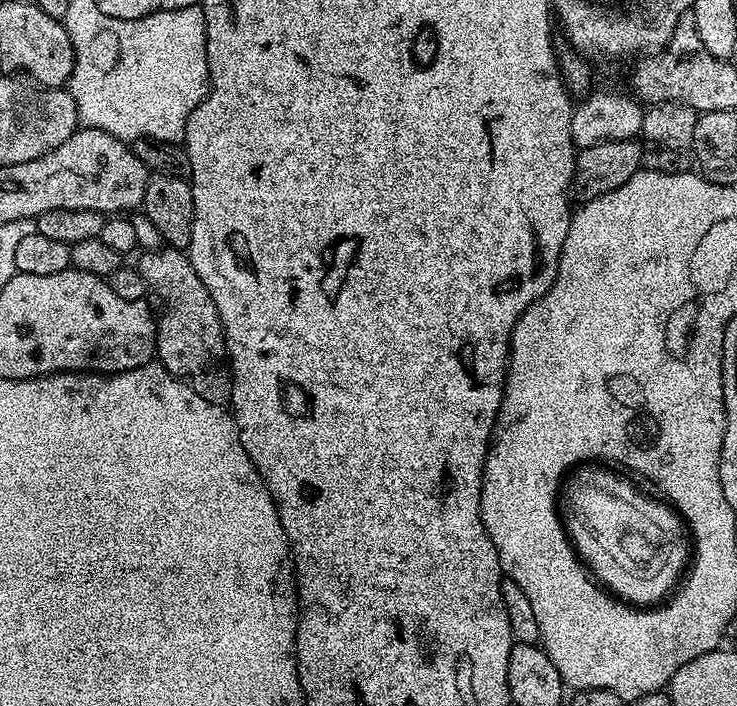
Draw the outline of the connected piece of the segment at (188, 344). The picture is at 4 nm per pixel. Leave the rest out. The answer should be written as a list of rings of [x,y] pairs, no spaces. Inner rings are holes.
[[[161,246],[155,250],[145,251],[143,255],[144,257],[138,261],[142,278],[153,293],[157,292],[164,299],[164,317],[159,317],[156,325],[156,356],[159,363],[164,365],[164,369],[171,376],[176,376],[182,383],[189,384],[194,394],[206,398],[206,402],[227,405],[232,399],[232,373],[226,363],[222,322],[218,318],[214,298],[210,298],[210,290],[202,286],[202,278],[198,278],[194,266],[181,249]]]

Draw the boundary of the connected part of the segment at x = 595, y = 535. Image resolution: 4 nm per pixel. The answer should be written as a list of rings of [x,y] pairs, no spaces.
[[[608,460],[568,462],[562,476],[556,479],[554,506],[566,510],[566,534],[570,546],[580,546],[580,562],[584,562],[580,570],[588,584],[594,586],[600,582],[598,590],[605,599],[640,616],[642,612],[665,611],[675,603],[676,594],[682,592],[682,574],[694,566],[694,558],[698,558],[698,539],[692,520],[664,487],[644,477],[636,482],[640,484],[631,484],[630,479],[627,469]]]

